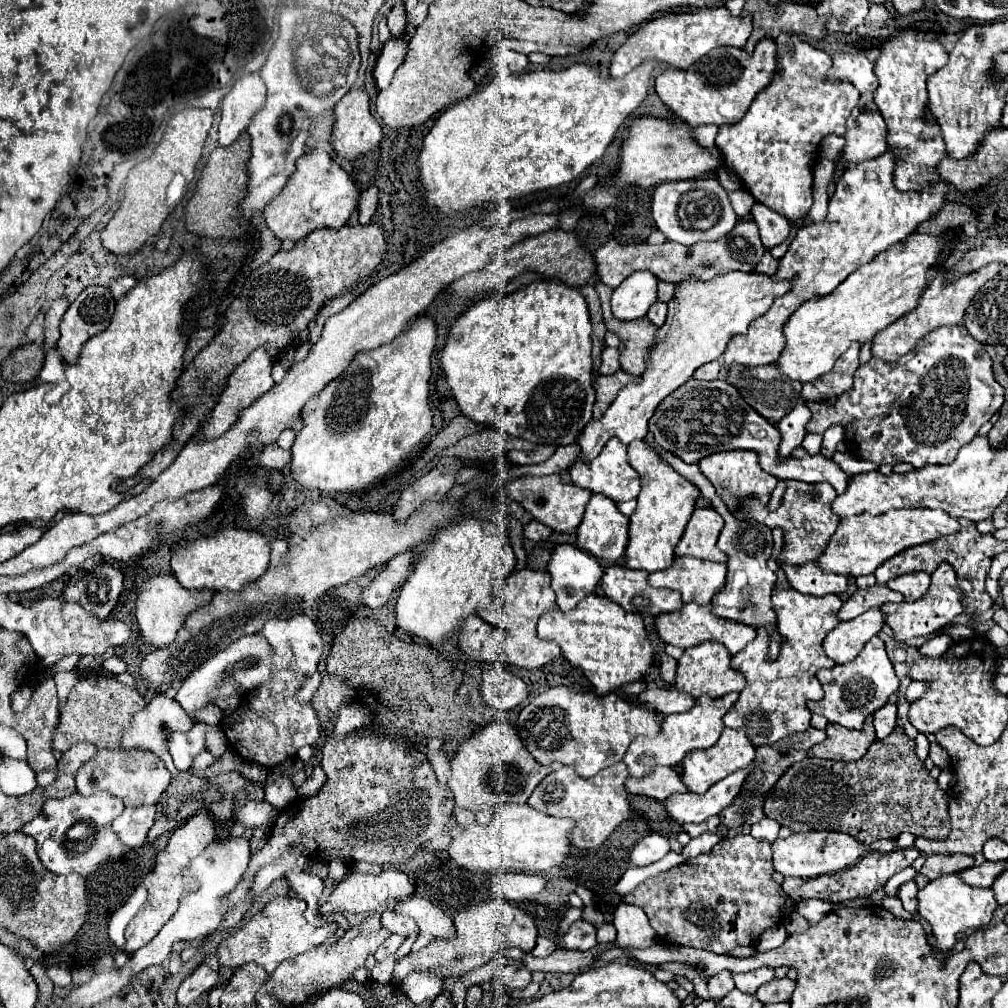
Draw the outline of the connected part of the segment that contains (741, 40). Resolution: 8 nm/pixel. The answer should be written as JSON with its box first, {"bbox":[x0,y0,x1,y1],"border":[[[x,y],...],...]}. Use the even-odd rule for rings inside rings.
{"bbox":[610,5,752,77],"border":[[[724,5],[710,9],[694,9],[690,13],[664,13],[648,23],[642,23],[632,35],[628,35],[626,43],[614,53],[610,61],[610,77],[624,77],[638,65],[646,61],[662,61],[672,69],[690,69],[702,55],[706,55],[714,47],[730,45],[744,47],[752,31],[750,17],[738,19],[728,13]]]}

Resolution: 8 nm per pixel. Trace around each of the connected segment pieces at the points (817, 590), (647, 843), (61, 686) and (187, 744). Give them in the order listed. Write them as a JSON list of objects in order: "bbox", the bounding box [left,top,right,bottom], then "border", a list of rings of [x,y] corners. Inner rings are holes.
[{"bbox":[782,563,848,595],"border":[[[806,563],[800,567],[794,565],[782,565],[788,583],[808,595],[826,595],[826,593],[836,593],[840,595],[842,591],[848,589],[848,577],[836,575],[836,573],[826,573],[826,569],[818,567],[818,563]]]},{"bbox":[630,833,670,867],"border":[[[650,833],[650,835],[646,835],[646,837],[634,847],[630,865],[636,865],[636,867],[650,865],[650,863],[654,863],[654,861],[660,861],[668,851],[670,851],[670,841],[668,841],[668,837],[664,837],[664,835],[660,835],[660,833]]]},{"bbox":[54,671,78,701],"border":[[[78,671],[58,673],[58,675],[54,675],[54,681],[56,681],[56,687],[58,687],[58,697],[60,697],[60,701],[66,701],[72,685],[78,681]]]},{"bbox":[168,723,208,771],"border":[[[198,723],[188,733],[174,731],[168,735],[168,751],[170,751],[178,771],[188,771],[192,767],[194,757],[200,751],[204,751],[206,729],[208,729],[206,723]]]}]

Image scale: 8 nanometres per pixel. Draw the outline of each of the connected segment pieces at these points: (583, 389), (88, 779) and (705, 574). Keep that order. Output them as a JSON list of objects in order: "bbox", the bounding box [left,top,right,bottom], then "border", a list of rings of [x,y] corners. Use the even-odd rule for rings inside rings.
[{"bbox":[440,281,592,445],"border":[[[536,281],[504,299],[484,297],[452,325],[440,363],[462,415],[536,445],[570,445],[592,419],[592,327],[580,291],[560,281]]]},{"bbox":[76,749,170,807],"border":[[[102,749],[76,773],[76,791],[80,795],[92,795],[96,791],[110,791],[114,797],[120,797],[126,807],[154,805],[158,797],[170,783],[170,773],[164,767],[162,759],[150,751],[142,749]]]},{"bbox":[648,557,726,605],"border":[[[674,557],[674,563],[668,569],[654,571],[648,575],[648,583],[652,587],[670,587],[682,595],[684,603],[698,603],[698,605],[708,605],[714,593],[722,589],[724,579],[726,579],[726,563],[714,563],[694,557]]]}]

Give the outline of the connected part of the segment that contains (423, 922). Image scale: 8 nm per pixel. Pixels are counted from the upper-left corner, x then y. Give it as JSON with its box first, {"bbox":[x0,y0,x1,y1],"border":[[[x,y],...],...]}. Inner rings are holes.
{"bbox":[418,899,456,939],"border":[[[426,899],[418,901],[420,907],[420,919],[418,919],[418,933],[424,933],[434,939],[454,939],[456,927],[454,921],[434,903],[428,903]]]}

